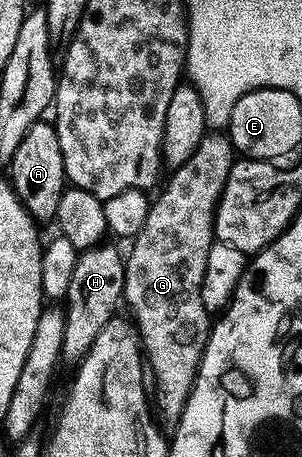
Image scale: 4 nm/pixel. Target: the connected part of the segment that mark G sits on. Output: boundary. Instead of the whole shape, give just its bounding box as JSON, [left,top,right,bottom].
[123,130,237,430]

